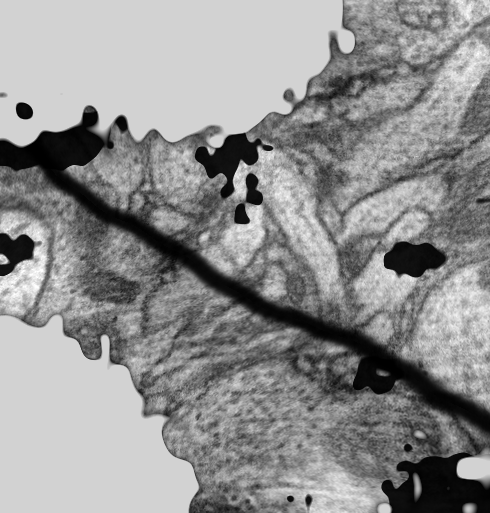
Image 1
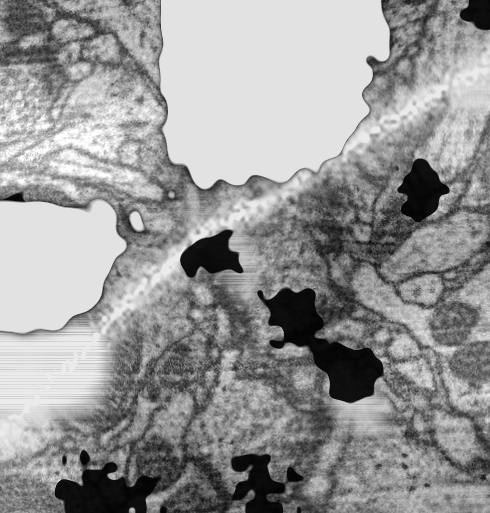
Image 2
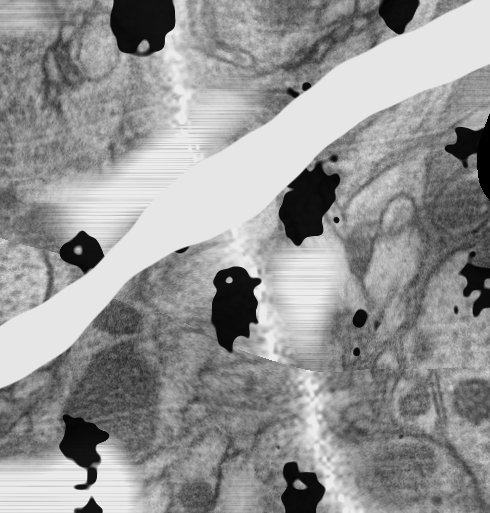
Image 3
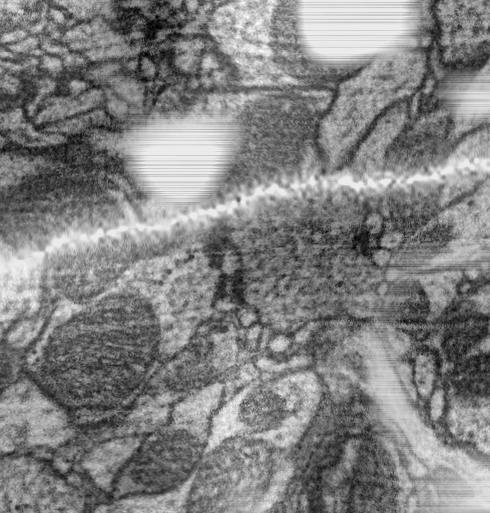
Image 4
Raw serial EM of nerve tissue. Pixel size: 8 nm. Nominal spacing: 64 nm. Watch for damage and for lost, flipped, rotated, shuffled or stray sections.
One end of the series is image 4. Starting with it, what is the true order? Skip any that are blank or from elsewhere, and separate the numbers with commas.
4, 2, 3, 1

